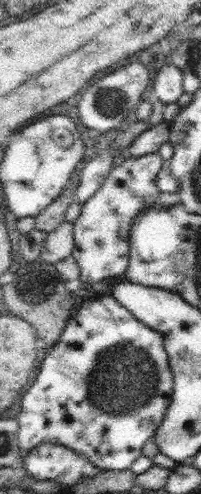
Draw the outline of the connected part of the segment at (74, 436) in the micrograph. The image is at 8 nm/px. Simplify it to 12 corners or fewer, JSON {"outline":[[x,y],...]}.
{"outline":[[86,300],[22,396],[42,441],[124,470],[162,423],[163,337]]}

